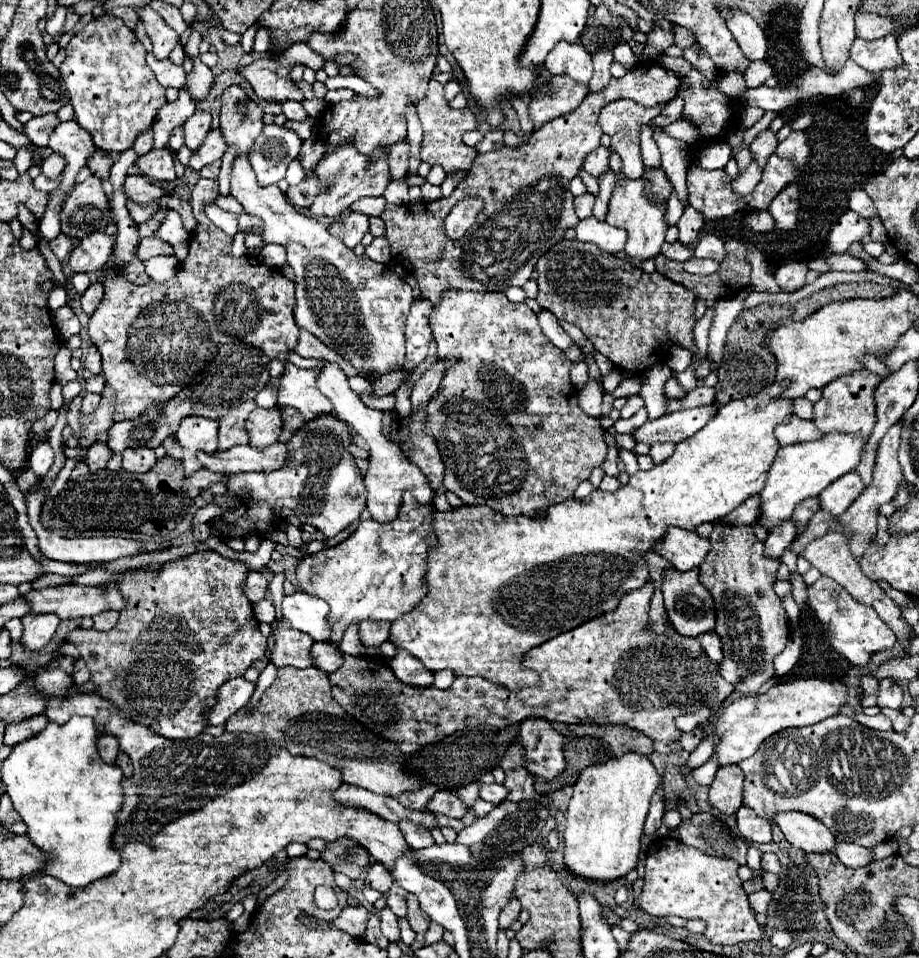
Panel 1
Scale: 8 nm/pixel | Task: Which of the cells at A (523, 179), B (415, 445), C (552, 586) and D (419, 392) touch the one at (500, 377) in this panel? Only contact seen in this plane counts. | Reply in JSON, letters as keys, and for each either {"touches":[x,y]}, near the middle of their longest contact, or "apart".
{"A":{"touches":[466,290]},"B":{"touches":[436,446]},"C":{"touches":[520,513]},"D":{"touches":[439,382]}}

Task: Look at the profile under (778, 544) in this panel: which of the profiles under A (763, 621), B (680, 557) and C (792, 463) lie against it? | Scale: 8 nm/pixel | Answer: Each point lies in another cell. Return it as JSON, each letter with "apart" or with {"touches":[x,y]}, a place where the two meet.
{"A":{"touches":[765,555]},"B":"apart","C":{"touches":[779,524]}}

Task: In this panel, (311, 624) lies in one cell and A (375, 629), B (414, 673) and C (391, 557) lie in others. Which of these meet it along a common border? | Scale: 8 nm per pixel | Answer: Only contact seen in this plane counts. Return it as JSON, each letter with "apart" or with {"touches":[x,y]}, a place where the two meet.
{"A":"apart","B":"apart","C":{"touches":[328,606]}}

